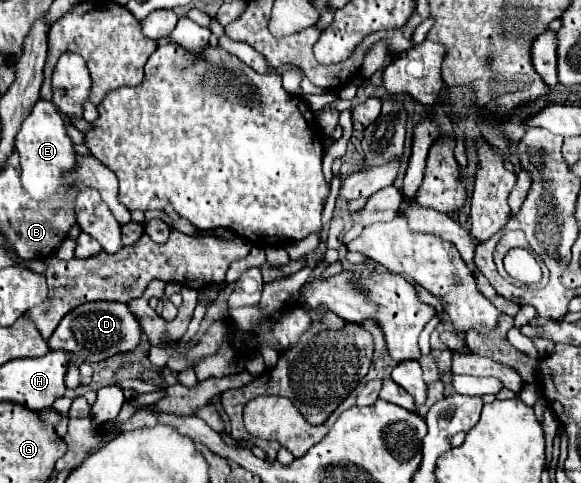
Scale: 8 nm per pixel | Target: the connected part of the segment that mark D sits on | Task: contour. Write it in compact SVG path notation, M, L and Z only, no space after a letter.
M96 301L96 303L84 303L70 313L64 315L64 319L58 323L56 331L48 339L50 349L60 349L78 355L82 361L88 363L102 363L108 357L130 353L140 343L140 323L136 321L136 315L128 311L126 303L116 301Z

